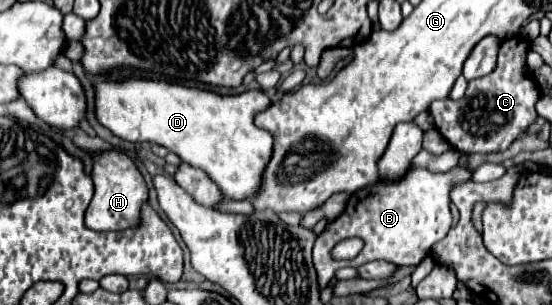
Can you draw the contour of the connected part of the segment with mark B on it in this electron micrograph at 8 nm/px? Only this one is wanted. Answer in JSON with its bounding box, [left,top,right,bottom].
[313,167,471,289]

